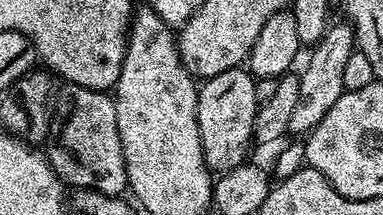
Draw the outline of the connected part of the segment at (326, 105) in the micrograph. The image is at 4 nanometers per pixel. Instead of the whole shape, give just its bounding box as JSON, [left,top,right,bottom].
[288,24,354,135]

